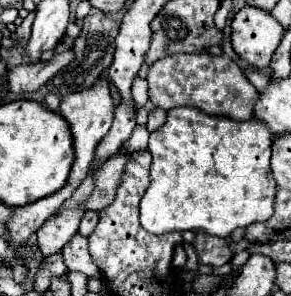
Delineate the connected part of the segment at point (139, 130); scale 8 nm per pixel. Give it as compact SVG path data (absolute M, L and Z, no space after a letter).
M137 126L137 128L133 130L133 136L131 136L129 144L125 144L125 148L129 148L131 152L145 150L145 148L147 148L147 140L149 140L149 130L147 130L147 126Z

